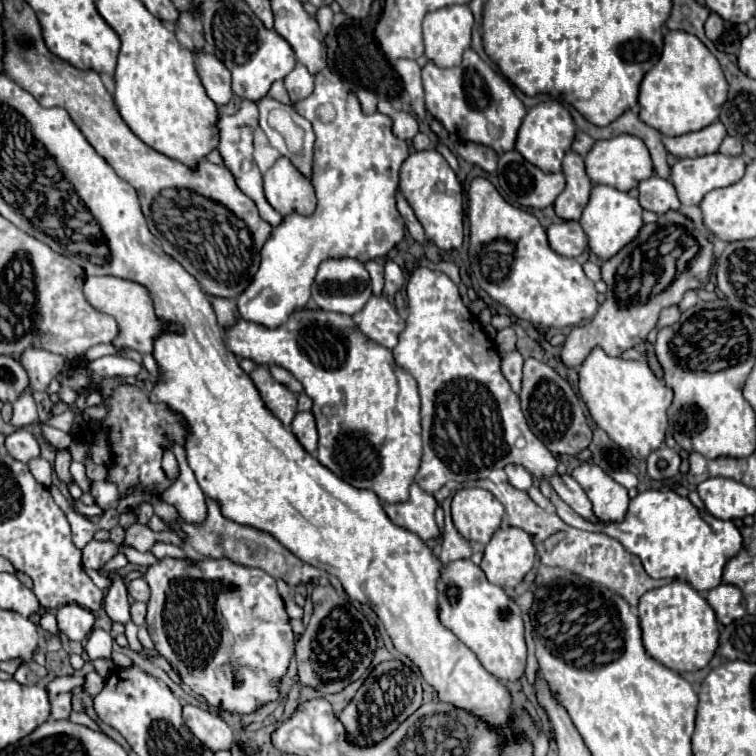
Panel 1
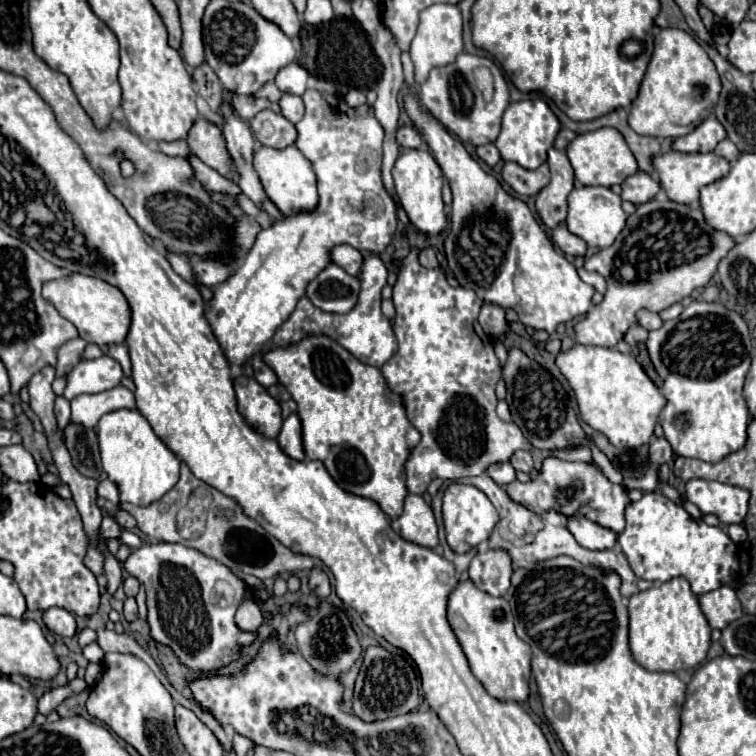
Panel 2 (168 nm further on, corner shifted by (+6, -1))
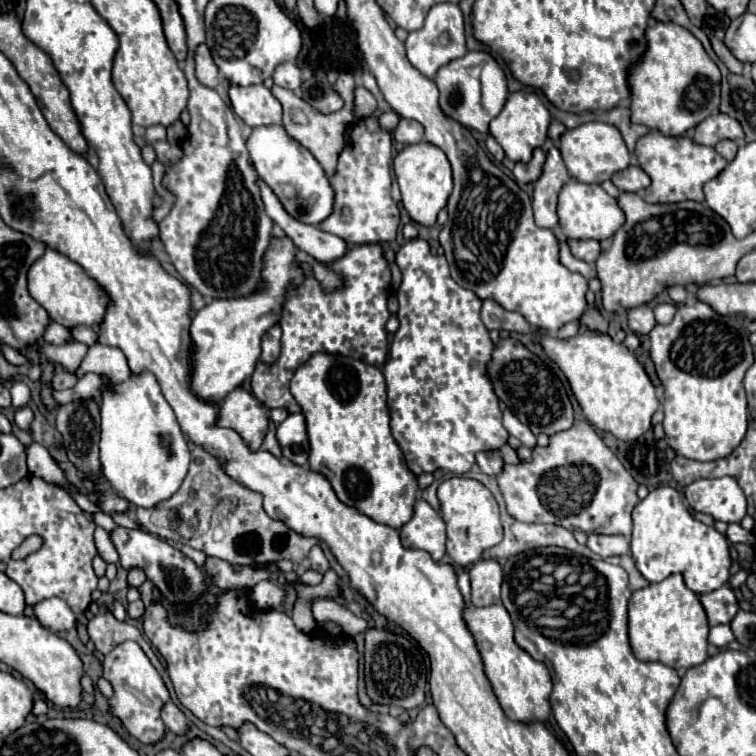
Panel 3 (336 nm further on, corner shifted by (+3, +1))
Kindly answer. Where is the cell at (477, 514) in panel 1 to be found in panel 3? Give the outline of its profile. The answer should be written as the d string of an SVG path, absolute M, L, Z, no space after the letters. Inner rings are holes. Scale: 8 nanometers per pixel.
M453 476L441 482L437 496L440 502L439 514L446 525L446 553L453 558L457 566L469 566L477 562L481 552L499 544L499 540L503 538L499 506L481 482L463 476Z

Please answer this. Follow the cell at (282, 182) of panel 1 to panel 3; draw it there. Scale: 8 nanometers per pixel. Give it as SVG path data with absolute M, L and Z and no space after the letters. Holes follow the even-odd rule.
M283 126L253 128L253 134L247 140L247 150L257 174L263 176L263 180L269 184L269 188L275 192L291 216L305 224L317 226L331 214L333 190L321 164L315 160L315 156L311 156L307 148L291 138Z

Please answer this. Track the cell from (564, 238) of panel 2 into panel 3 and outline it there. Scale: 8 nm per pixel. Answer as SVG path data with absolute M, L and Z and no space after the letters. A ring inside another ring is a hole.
M569 240L569 248L571 248L573 256L577 256L589 264L593 264L601 252L597 240Z

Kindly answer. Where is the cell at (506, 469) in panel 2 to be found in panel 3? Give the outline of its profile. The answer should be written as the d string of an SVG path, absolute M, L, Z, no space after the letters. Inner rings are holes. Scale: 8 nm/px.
M495 450L495 452L479 452L477 464L479 464L481 472L485 472L485 474L489 474L489 476L501 474L501 470L503 470L503 466L505 466L499 450Z

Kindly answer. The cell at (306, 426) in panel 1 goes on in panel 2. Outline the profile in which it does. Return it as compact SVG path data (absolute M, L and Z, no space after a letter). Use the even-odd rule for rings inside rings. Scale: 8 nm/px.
M290 414L284 424L282 430L278 434L278 444L280 448L294 460L304 460L304 448L302 448L302 424L298 414Z

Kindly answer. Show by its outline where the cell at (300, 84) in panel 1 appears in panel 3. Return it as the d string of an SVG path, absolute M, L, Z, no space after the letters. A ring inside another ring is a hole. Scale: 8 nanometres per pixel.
M295 62L279 64L279 68L275 68L275 72L273 72L273 80L277 86L283 86L287 90L297 90L303 84L301 70L297 68Z

